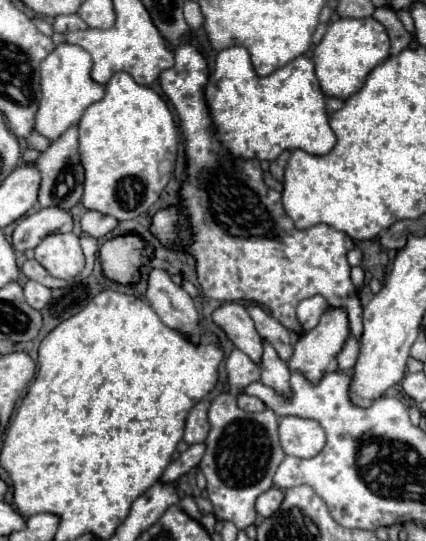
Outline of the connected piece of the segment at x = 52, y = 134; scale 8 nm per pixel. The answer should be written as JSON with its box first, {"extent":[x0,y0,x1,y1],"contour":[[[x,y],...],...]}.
{"extent":[34,42,104,142],"contour":[[[66,42],[56,46],[56,50],[40,64],[42,100],[40,100],[40,108],[36,112],[34,130],[38,134],[46,136],[50,142],[58,140],[68,128],[78,126],[86,108],[104,98],[104,86],[92,82],[90,68],[92,68],[92,60],[90,60],[88,52],[84,52],[80,46],[66,44]]]}

